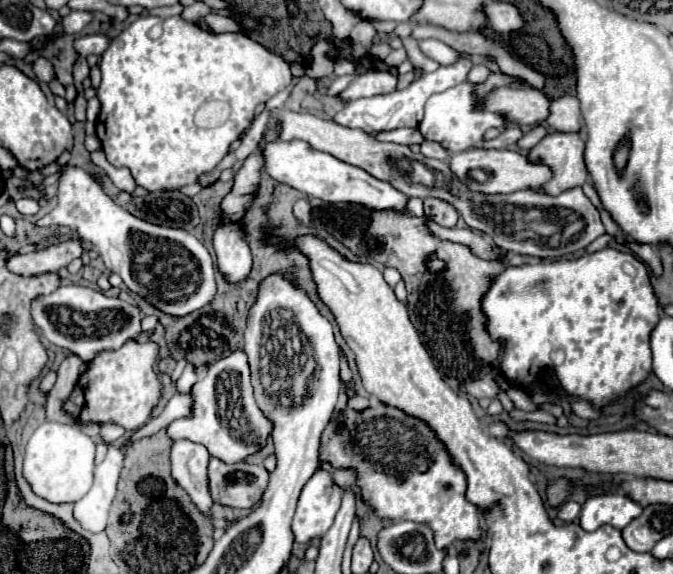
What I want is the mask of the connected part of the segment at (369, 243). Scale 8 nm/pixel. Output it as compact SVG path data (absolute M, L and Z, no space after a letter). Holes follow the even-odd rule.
M309 197L297 201L293 213L301 225L329 231L349 247L351 253L377 261L383 267L395 267L401 273L409 293L409 317L443 381L453 391L469 393L477 399L493 399L499 393L499 387L493 381L493 377L501 375L495 361L499 345L493 343L485 331L485 317L479 311L479 299L487 291L491 277L503 269L503 263L477 259L467 247L439 241L429 235L429 227L425 225L427 217L413 217L395 211L371 211L353 203L341 203L333 209L333 205L315 203ZM433 251L447 263L447 269L437 275L429 273L423 265L423 259Z

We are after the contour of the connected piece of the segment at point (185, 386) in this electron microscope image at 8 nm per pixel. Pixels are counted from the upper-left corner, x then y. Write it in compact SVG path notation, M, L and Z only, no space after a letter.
M189 363L189 365L185 367L185 371L183 371L183 375L181 375L179 381L177 381L177 393L187 393L195 381L197 381L197 375L195 375L195 371L193 371L193 365Z

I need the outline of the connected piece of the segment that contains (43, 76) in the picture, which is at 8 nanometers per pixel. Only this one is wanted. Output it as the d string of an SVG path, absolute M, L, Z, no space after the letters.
M39 57L39 59L33 63L33 71L35 71L37 79L39 79L39 81L45 81L45 83L49 83L49 81L55 77L53 65L51 65L47 59L43 59L43 57Z

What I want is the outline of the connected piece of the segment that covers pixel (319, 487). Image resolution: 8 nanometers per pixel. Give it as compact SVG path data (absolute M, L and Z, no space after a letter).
M325 469L315 471L315 475L307 481L305 489L301 491L297 511L293 515L291 529L295 535L295 541L309 543L311 539L319 539L333 525L333 519L335 519L339 505L341 505L341 497L343 497L343 489L333 481L331 473Z

